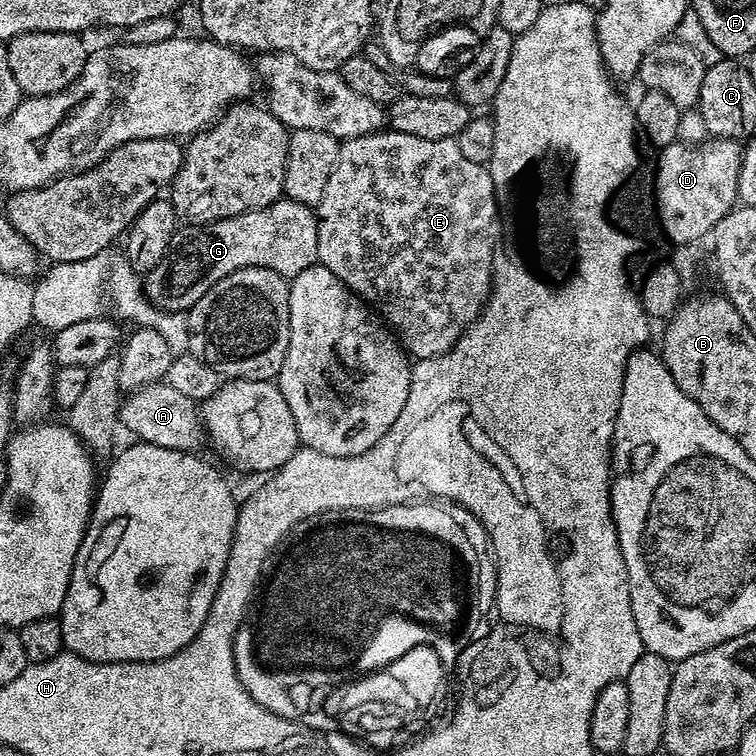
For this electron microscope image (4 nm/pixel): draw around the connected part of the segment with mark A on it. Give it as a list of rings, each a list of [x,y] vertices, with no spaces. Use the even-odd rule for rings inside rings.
[[[167,382],[147,384],[144,388],[127,393],[120,405],[120,424],[123,431],[125,428],[133,432],[137,441],[170,450],[196,454],[206,444],[204,421],[200,418],[197,401],[186,398],[186,394],[174,390],[174,386]]]

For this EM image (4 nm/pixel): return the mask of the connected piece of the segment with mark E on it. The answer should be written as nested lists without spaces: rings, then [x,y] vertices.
[[[381,130],[343,141],[338,154],[338,162],[334,166],[334,174],[330,174],[330,182],[326,182],[326,194],[322,194],[322,202],[314,211],[318,226],[317,261],[323,264],[326,270],[330,270],[330,274],[334,274],[351,292],[356,293],[365,304],[371,306],[383,317],[387,327],[400,341],[409,357],[425,360],[449,352],[456,345],[461,334],[480,317],[480,311],[484,309],[484,303],[487,302],[488,295],[492,293],[492,263],[497,250],[494,240],[488,236],[480,235],[495,220],[497,223],[497,194],[492,175],[488,173],[487,167],[478,162],[470,162],[459,150],[457,139],[414,138],[414,134]]]

